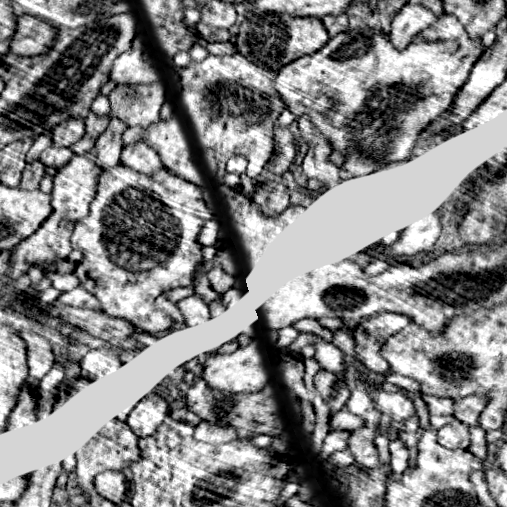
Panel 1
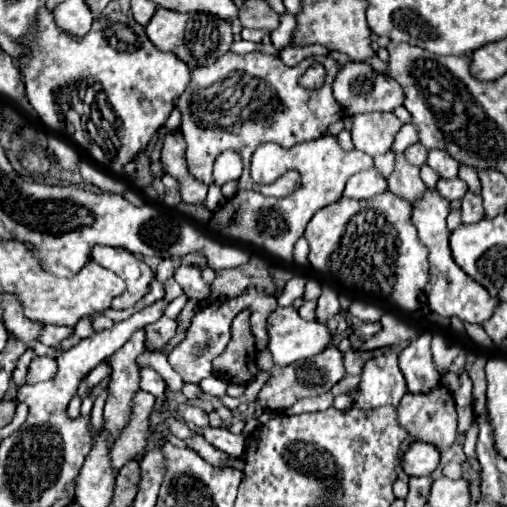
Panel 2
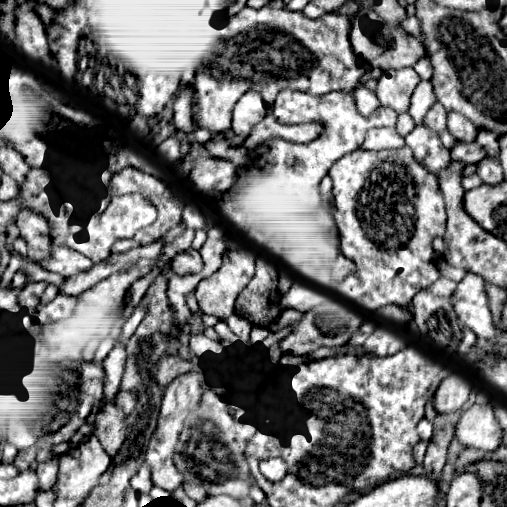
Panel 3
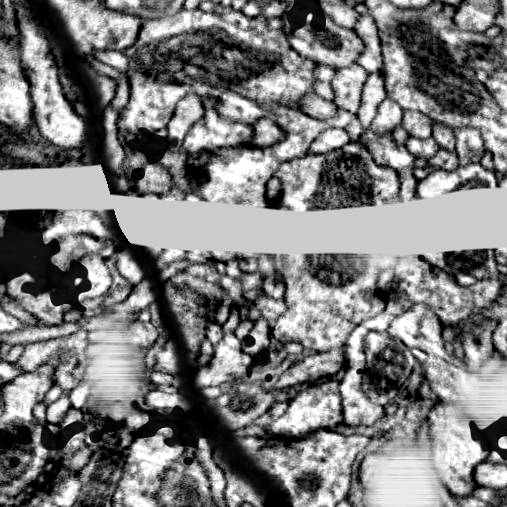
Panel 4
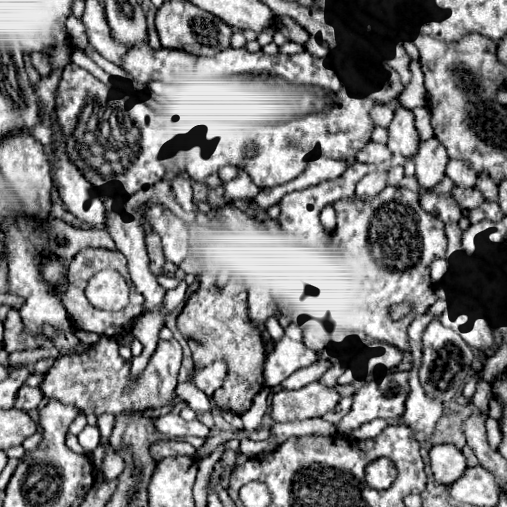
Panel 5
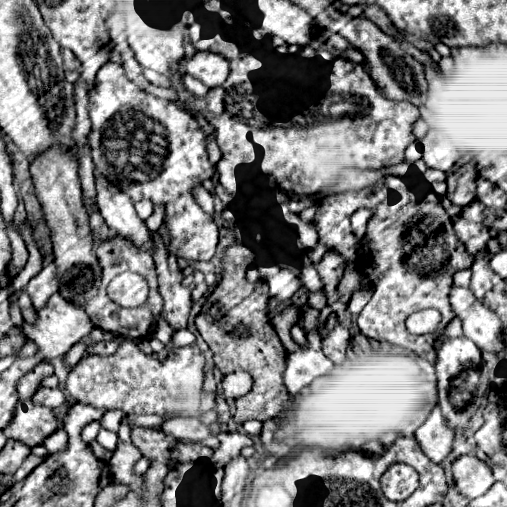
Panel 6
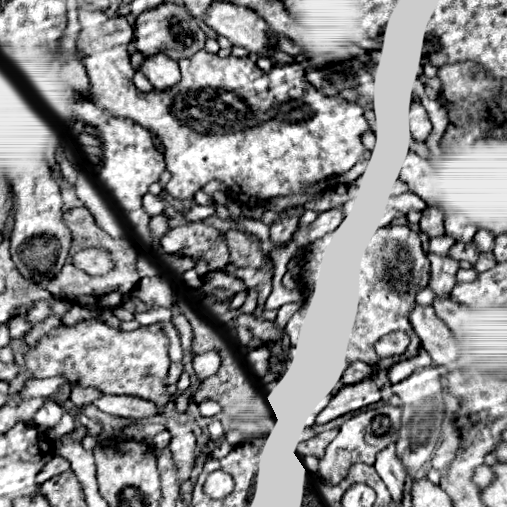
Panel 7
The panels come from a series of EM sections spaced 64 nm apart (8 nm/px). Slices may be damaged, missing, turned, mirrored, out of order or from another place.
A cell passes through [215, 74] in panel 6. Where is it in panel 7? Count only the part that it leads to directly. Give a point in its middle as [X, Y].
[164, 73]

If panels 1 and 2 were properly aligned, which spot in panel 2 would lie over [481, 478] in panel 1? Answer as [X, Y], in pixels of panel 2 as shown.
[10, 411]

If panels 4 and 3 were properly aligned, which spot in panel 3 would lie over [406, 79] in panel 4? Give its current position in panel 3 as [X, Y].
[456, 87]

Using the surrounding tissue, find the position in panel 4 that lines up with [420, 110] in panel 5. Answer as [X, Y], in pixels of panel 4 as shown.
[376, 73]

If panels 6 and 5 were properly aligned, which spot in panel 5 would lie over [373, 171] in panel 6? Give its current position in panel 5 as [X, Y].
[343, 162]

